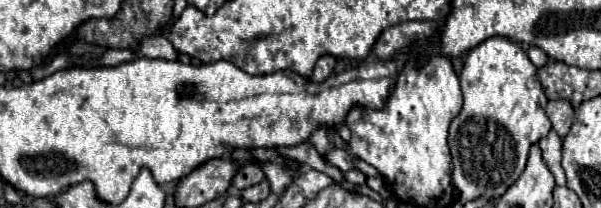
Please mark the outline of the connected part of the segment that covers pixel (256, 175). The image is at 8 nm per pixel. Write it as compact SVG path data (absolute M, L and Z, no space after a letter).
M245 164L245 166L241 166L239 172L235 174L233 186L239 188L239 190L243 190L243 188L255 186L255 184L259 184L259 182L263 182L263 180L265 180L265 174L263 174L261 166L257 166L257 164Z

